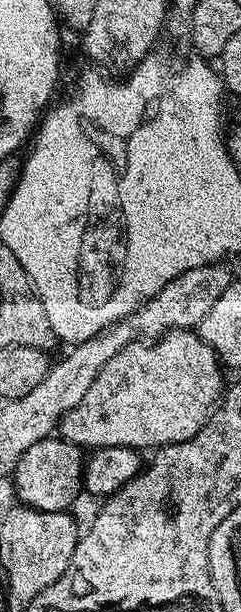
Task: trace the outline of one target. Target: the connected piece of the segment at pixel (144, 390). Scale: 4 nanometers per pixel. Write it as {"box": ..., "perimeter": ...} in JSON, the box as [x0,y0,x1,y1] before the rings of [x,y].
{"box":[60,328,223,451],"perimeter":[[[172,328],[163,332],[153,343],[135,343],[124,347],[116,355],[112,355],[112,359],[108,359],[108,363],[104,363],[104,367],[96,375],[96,379],[92,383],[92,387],[88,387],[88,391],[84,394],[84,399],[80,399],[80,403],[76,403],[76,407],[72,407],[72,411],[68,411],[62,416],[60,422],[60,433],[65,440],[70,441],[73,445],[85,447],[87,450],[103,449],[104,447],[128,447],[139,451],[157,450],[163,445],[171,445],[172,443],[180,443],[192,439],[200,431],[200,427],[204,427],[207,417],[210,416],[212,410],[217,406],[223,392],[222,373],[218,370],[220,366],[220,358],[197,332],[188,329]]]}

